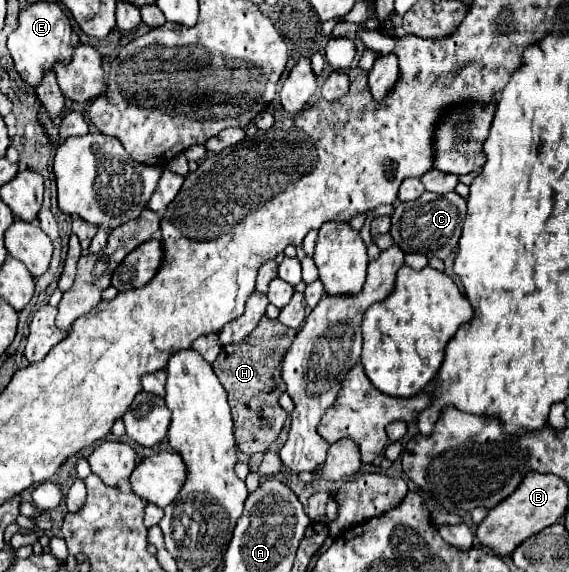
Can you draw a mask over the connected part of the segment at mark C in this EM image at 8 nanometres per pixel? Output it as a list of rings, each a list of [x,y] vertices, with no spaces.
[[[424,192],[420,198],[412,202],[396,204],[394,214],[392,214],[390,234],[396,246],[400,246],[406,254],[420,252],[420,254],[426,254],[428,258],[438,256],[444,260],[458,246],[458,238],[464,226],[464,216],[466,216],[466,200],[458,196],[456,192],[448,192],[442,196]]]

